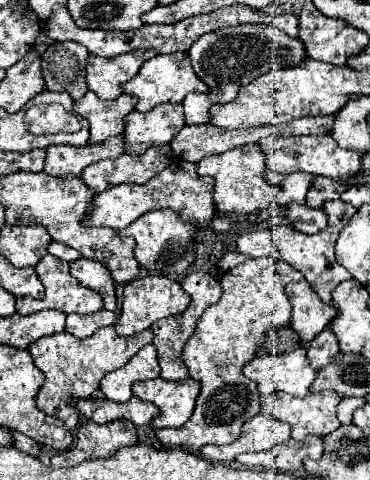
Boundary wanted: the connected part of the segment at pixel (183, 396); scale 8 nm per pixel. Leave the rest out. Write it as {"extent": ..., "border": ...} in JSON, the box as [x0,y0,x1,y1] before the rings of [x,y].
{"extent":[132,378,200,428],"border":[[[162,378],[136,382],[132,386],[134,396],[158,406],[160,416],[150,422],[152,428],[180,428],[194,412],[194,402],[200,392],[196,380],[166,382]]]}

